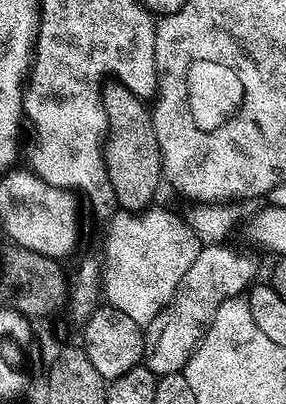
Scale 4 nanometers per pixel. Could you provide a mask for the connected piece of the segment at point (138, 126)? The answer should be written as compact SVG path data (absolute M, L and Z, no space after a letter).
M119 80L109 81L102 93L104 111L108 117L108 132L104 140L108 186L121 211L147 211L155 203L152 201L156 198L160 182L162 186L164 168L164 160L160 157L160 135L153 111L144 107L147 106L145 99L139 98Z

